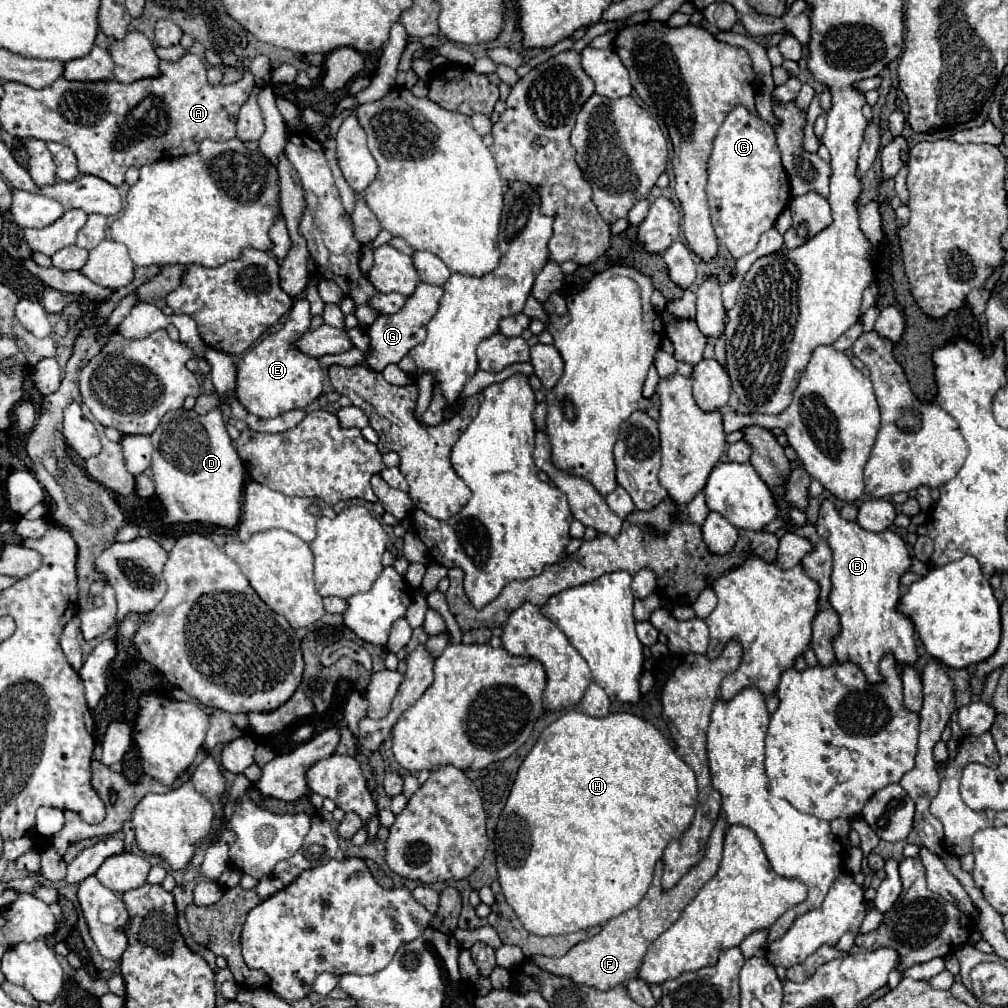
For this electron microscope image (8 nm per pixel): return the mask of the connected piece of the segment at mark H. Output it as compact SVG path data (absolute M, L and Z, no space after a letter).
M610 707L609 715L603 719L597 719L587 713L571 709L571 711L563 713L557 721L553 721L541 733L539 741L533 745L533 749L521 763L515 783L513 783L513 789L511 789L511 795L499 815L497 831L495 831L495 853L497 854L497 881L501 885L505 901L511 905L511 909L515 911L515 915L519 917L523 927L529 933L541 935L541 937L567 935L567 933L575 933L575 931L589 929L595 925L603 925L605 921L619 917L627 909L635 907L643 899L643 895L647 893L647 889L651 885L655 863L663 857L663 851L671 841L683 837L683 833L687 831L687 827L693 821L695 807L697 807L695 773L685 765L685 761L679 755L675 755L673 747L665 741L665 737L651 723L647 723L629 712L610 714Z

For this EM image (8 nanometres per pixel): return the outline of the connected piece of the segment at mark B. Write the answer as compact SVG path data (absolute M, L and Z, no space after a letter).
M823 501L819 509L817 533L831 545L833 551L829 603L841 615L841 633L833 641L837 661L855 663L873 685L883 681L879 661L889 653L895 657L899 671L907 665L915 665L919 659L915 629L913 623L897 611L897 601L901 597L899 577L911 567L911 555L901 537L889 529L871 533L853 521L845 521L831 501Z

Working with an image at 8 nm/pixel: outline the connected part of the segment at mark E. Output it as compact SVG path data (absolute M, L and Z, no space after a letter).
M297 299L291 307L291 313L281 327L281 331L265 337L261 343L251 347L241 363L237 365L237 399L241 405L257 417L277 417L291 409L303 409L315 401L323 391L323 369L317 359L301 353L295 347L295 341L309 329L311 313L309 301Z

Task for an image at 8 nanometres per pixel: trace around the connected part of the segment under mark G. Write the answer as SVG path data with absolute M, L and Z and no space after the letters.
M421 283L411 297L407 297L405 305L393 313L393 315L379 315L375 323L367 329L367 335L371 339L371 353L367 355L367 365L375 371L383 371L389 363L399 363L415 345L425 341L425 327L431 321L431 317L437 313L439 299L443 295L441 287Z

